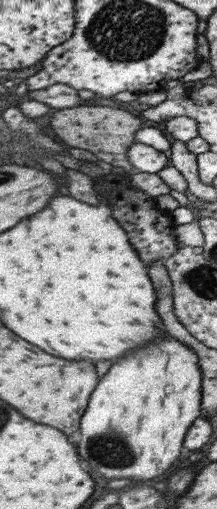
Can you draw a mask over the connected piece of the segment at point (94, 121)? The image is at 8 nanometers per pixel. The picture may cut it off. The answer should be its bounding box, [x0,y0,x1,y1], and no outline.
[52,105,144,175]

